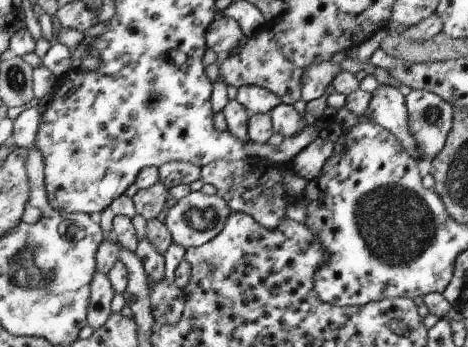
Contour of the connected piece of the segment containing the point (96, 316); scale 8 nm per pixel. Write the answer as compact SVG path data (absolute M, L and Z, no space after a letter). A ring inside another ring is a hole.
M96 271L92 280L92 294L90 308L88 312L88 325L97 330L108 322L113 316L112 300L116 296L116 291L109 284L110 277L106 274Z

